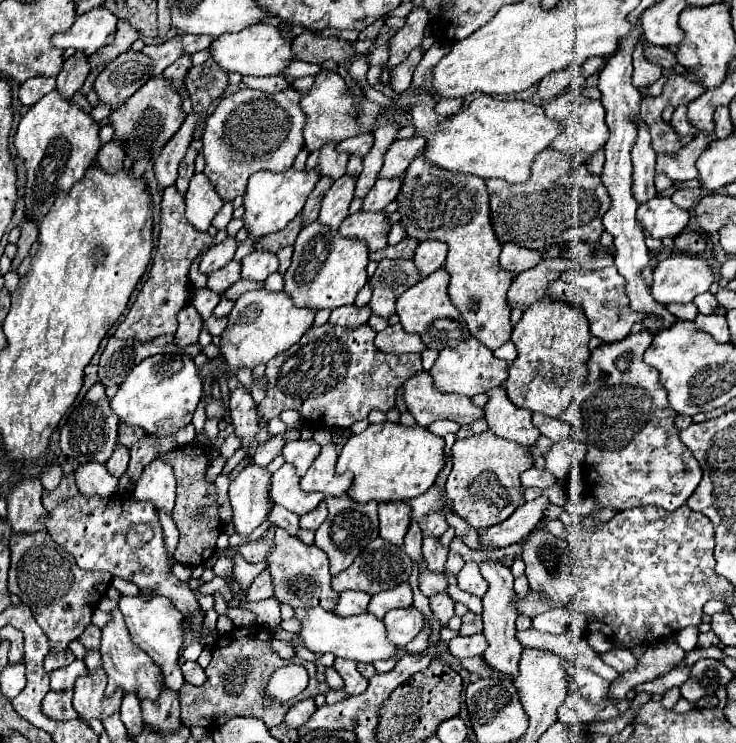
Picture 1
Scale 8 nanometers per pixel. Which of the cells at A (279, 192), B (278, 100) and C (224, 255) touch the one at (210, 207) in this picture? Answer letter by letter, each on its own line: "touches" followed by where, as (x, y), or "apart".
A: apart
B: touches (212, 186)
C: apart

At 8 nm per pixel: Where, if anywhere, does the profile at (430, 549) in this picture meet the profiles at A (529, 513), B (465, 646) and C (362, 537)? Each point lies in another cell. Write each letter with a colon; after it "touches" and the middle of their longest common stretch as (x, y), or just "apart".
A: apart
B: apart
C: apart

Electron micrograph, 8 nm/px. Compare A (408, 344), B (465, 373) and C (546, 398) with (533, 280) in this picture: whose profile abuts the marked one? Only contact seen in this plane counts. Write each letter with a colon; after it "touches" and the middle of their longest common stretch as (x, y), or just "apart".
A: apart
B: apart
C: touches (533, 303)

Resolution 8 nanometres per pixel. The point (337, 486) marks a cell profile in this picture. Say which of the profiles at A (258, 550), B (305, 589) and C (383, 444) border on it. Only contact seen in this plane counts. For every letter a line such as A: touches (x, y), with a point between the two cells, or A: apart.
A: apart
B: apart
C: touches (335, 465)

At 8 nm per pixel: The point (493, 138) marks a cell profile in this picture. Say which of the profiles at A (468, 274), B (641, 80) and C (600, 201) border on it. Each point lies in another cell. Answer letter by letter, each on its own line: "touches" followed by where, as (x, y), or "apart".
A: touches (450, 170)
B: apart
C: touches (518, 182)

